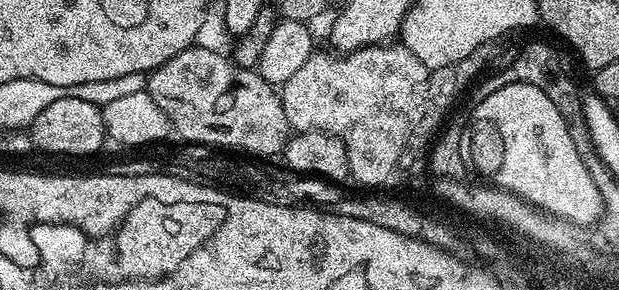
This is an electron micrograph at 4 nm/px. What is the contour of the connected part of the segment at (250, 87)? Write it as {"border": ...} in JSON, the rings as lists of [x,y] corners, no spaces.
{"border":[[[193,46],[182,50],[165,64],[152,69],[146,76],[148,97],[164,111],[169,125],[184,139],[181,141],[221,150],[235,150],[249,157],[272,156],[275,152],[276,155],[283,153],[284,146],[288,143],[290,129],[284,106],[280,103],[280,97],[274,91],[273,85],[267,84],[260,77],[259,71],[238,68],[227,55],[219,56],[212,48],[200,47]]]}

